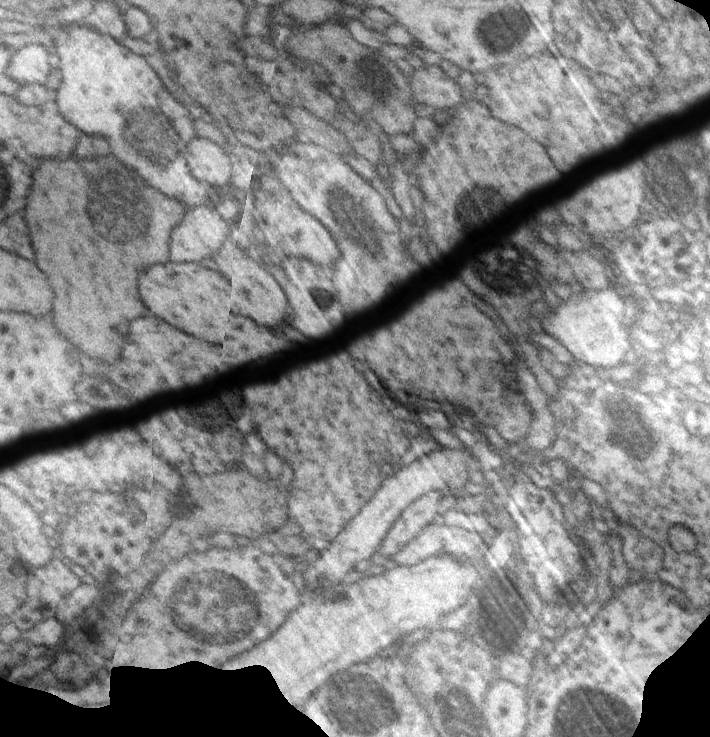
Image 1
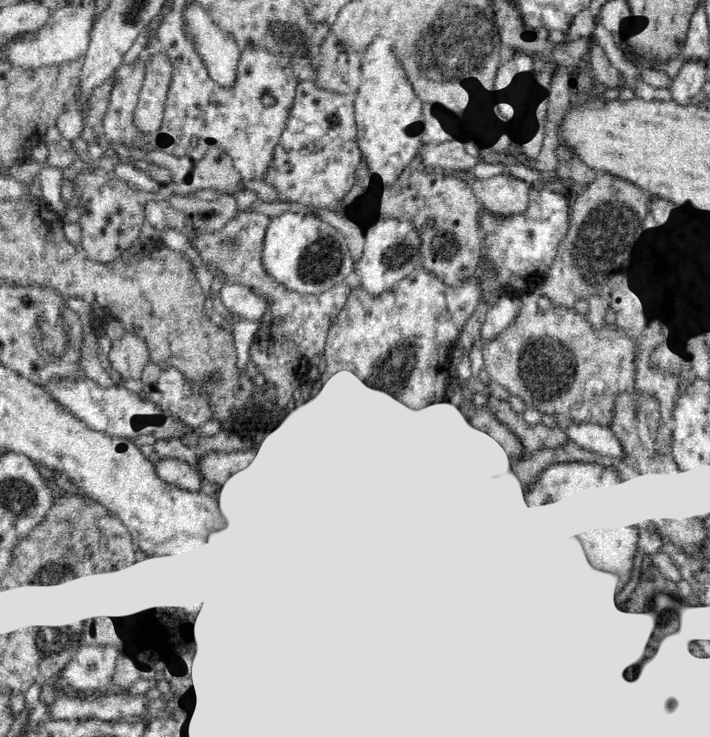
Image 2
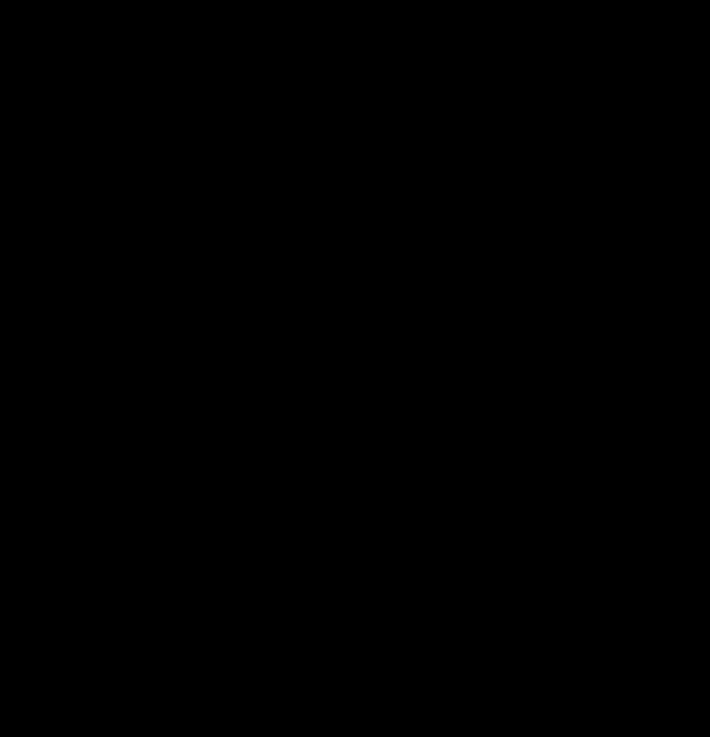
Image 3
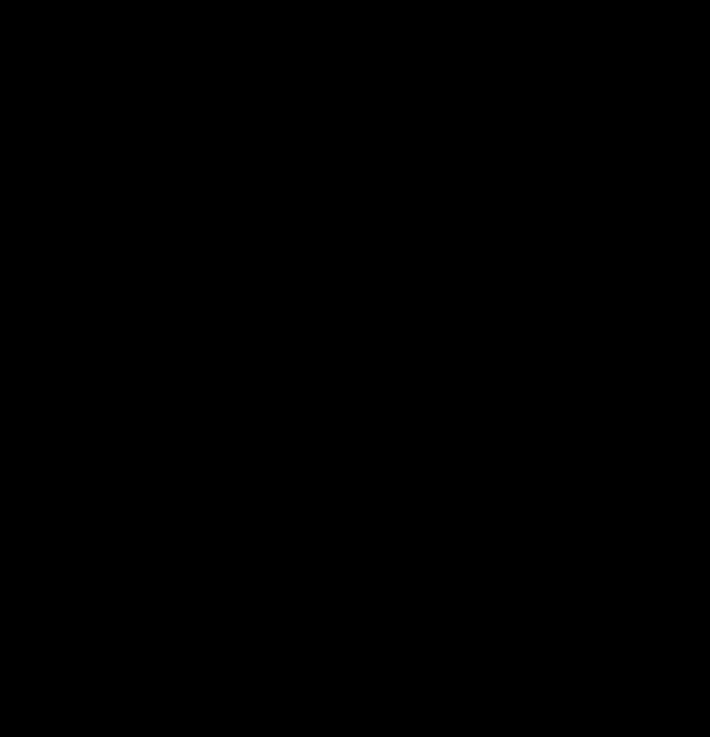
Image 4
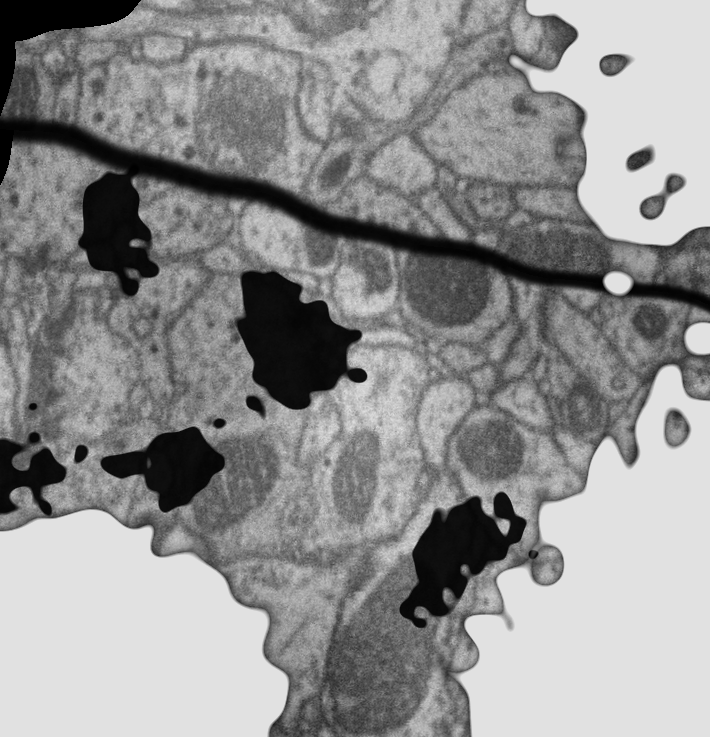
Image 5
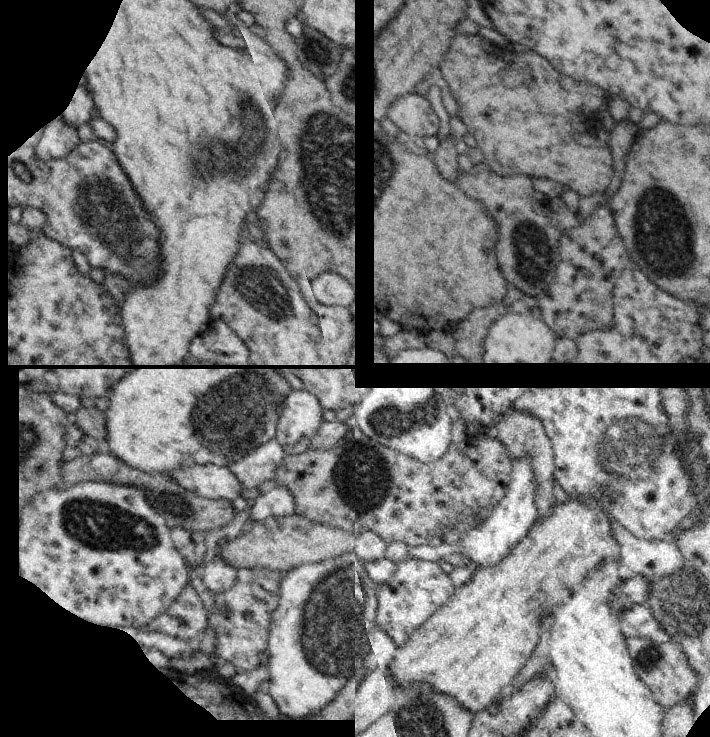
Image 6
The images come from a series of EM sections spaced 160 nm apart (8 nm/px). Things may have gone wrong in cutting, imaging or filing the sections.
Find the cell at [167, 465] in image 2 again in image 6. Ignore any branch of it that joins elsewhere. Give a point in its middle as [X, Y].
[412, 114]

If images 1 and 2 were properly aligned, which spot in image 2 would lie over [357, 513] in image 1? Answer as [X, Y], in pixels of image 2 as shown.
[195, 419]

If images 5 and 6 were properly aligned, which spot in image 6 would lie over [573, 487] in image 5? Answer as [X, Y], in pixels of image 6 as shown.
[143, 458]

